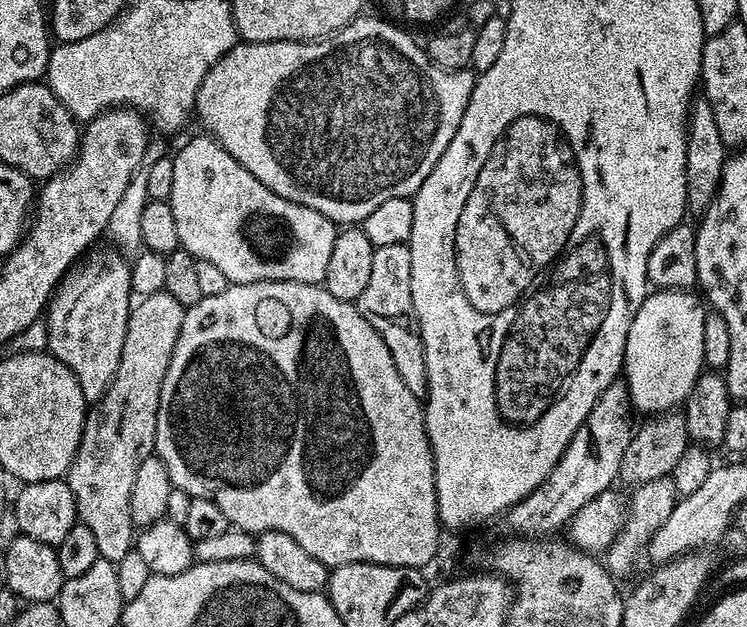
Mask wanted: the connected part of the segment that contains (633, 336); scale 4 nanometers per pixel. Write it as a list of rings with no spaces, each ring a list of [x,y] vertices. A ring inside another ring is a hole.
[[[656,290],[644,297],[626,338],[622,369],[633,409],[648,412],[644,414],[663,414],[675,409],[675,404],[685,403],[705,367],[702,354],[705,311],[705,301],[692,290]]]

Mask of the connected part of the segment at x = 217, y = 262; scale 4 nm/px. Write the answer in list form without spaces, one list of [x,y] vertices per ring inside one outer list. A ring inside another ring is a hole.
[[[207,134],[199,135],[194,137],[193,140],[186,141],[177,152],[175,149],[172,156],[174,162],[174,190],[170,197],[170,203],[174,210],[174,223],[178,225],[180,247],[196,257],[197,260],[205,260],[211,262],[214,266],[218,266],[218,270],[222,270],[222,274],[226,274],[226,278],[233,284],[253,284],[263,280],[289,280],[299,284],[323,285],[326,278],[326,266],[330,263],[330,253],[334,250],[334,238],[338,231],[337,225],[333,224],[330,218],[318,214],[318,210],[310,210],[310,206],[295,204],[278,194],[274,194],[274,190],[262,186],[262,182],[258,182],[258,178],[254,178],[254,174],[250,174],[250,170],[246,170],[246,166],[239,164],[220,143]]]

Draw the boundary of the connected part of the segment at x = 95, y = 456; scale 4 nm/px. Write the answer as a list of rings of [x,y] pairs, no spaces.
[[[159,292],[158,294],[150,294],[143,297],[139,301],[140,304],[131,309],[128,313],[128,325],[126,326],[126,338],[122,342],[122,354],[120,355],[120,361],[118,362],[118,370],[114,374],[114,378],[110,382],[110,386],[106,390],[106,394],[98,401],[95,406],[87,409],[84,418],[84,429],[82,430],[82,438],[80,439],[80,445],[76,451],[76,456],[72,460],[72,464],[68,468],[68,474],[66,482],[70,486],[70,490],[74,498],[76,499],[76,515],[79,523],[85,524],[90,528],[92,534],[94,534],[95,545],[97,546],[97,554],[99,559],[111,560],[113,562],[126,558],[128,552],[133,551],[134,548],[134,529],[132,527],[132,519],[130,518],[130,489],[134,486],[134,478],[138,475],[138,466],[142,466],[142,462],[147,456],[153,455],[156,447],[156,427],[158,426],[158,402],[160,401],[160,395],[162,394],[162,382],[166,378],[166,370],[170,366],[170,358],[172,357],[172,351],[174,346],[178,342],[178,334],[182,330],[182,322],[184,321],[184,313],[186,309],[182,307],[179,302],[170,298],[168,292]]]

